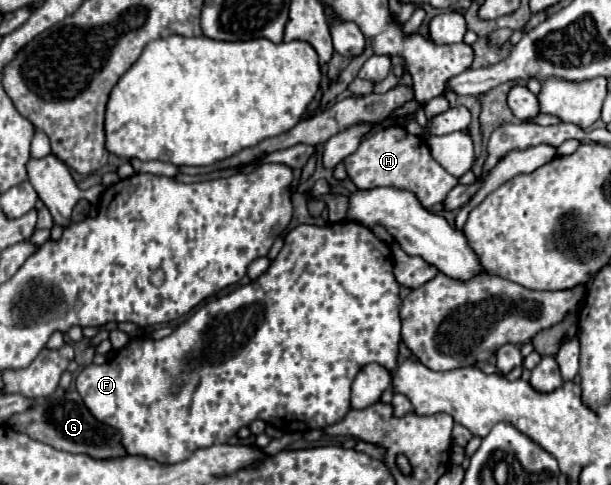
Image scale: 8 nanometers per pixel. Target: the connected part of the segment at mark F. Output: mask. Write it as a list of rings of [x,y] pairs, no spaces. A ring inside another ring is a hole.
[[[341,221],[327,227],[299,225],[285,235],[285,245],[279,251],[277,259],[271,263],[269,271],[261,275],[257,281],[251,281],[243,287],[237,287],[225,297],[205,303],[187,321],[177,325],[177,329],[171,335],[163,339],[133,337],[107,363],[87,365],[77,377],[77,391],[95,419],[101,419],[101,423],[109,423],[111,427],[117,427],[121,431],[123,443],[131,455],[143,455],[159,463],[181,463],[189,459],[201,447],[227,443],[229,437],[237,435],[241,427],[247,427],[255,419],[263,419],[265,423],[271,423],[277,429],[289,431],[289,433],[323,429],[327,425],[341,421],[351,409],[349,407],[351,383],[361,367],[365,367],[367,363],[379,363],[385,369],[397,367],[397,349],[401,339],[399,307],[401,307],[399,283],[395,281],[395,275],[393,275],[393,259],[391,259],[391,249],[387,243],[379,241],[367,227],[361,227],[359,223],[353,223],[353,221]]]

